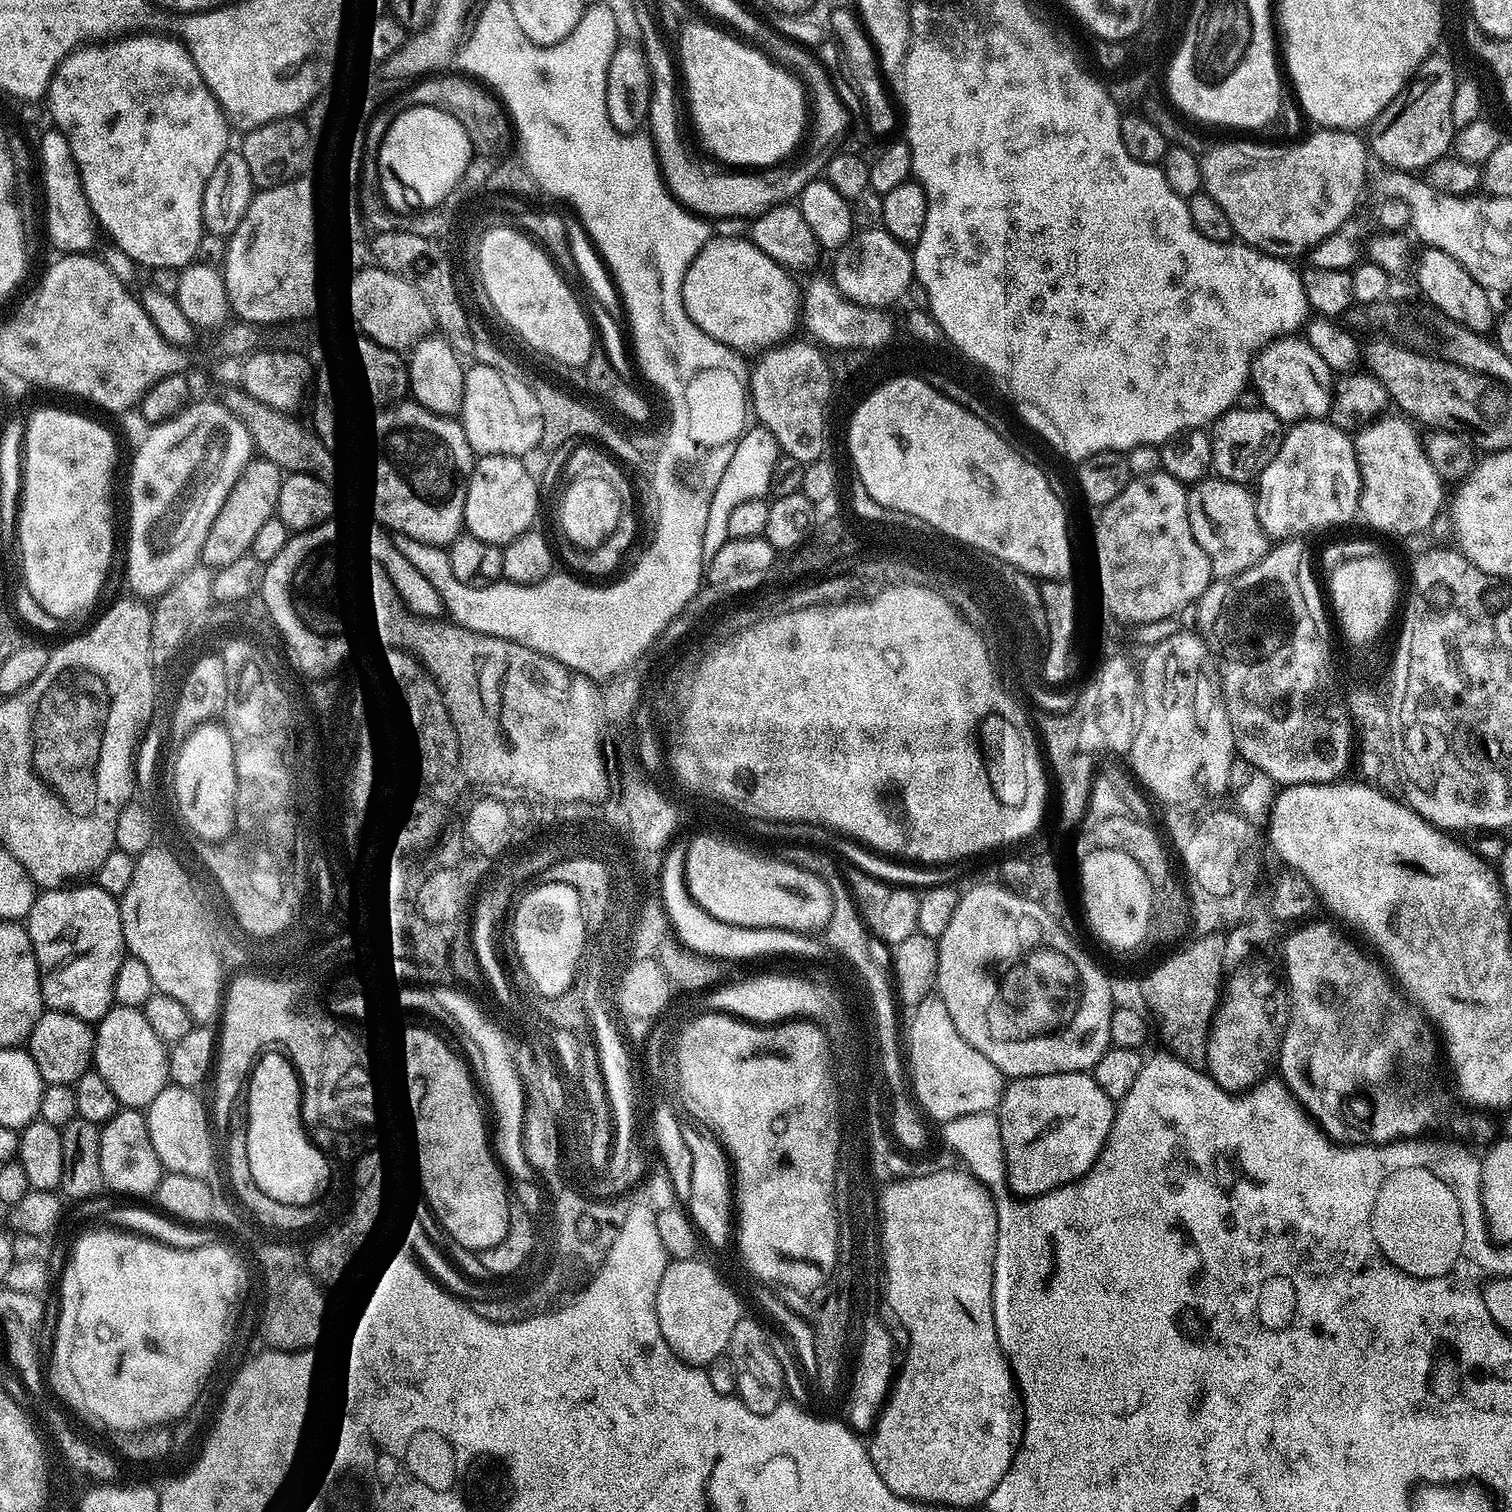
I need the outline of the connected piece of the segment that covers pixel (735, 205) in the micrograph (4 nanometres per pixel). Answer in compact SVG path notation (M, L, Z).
M656 64L656 68L660 68L660 80L664 80L664 88L660 88L660 100L652 100L650 139L656 146L656 159L660 162L665 183L671 189L672 195L688 211L705 218L713 218L712 216L755 218L769 212L774 206L797 199L792 193L792 188L780 188L784 180L776 180L776 176L765 176L762 170L729 170L719 163L715 168L708 168L708 159L706 163L700 164L704 156L699 160L688 160L688 156L680 152L680 140L685 137L685 133L676 136L676 131L682 128L682 121L676 113L678 88L668 88L668 68L664 68L664 64Z

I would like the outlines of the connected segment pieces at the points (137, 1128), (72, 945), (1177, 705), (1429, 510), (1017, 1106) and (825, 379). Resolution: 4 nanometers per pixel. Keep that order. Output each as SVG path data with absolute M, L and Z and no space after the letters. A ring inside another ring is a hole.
M124 1108L111 1116L99 1132L96 1149L104 1188L112 1192L125 1192L128 1196L155 1193L162 1169L160 1159L156 1157L148 1142L145 1117L135 1108Z
M98 886L76 887L41 891L28 911L26 931L36 957L41 1001L51 1011L98 1022L114 1004L114 973L122 956L118 904L113 893Z
M1181 630L1151 645L1153 659L1148 660L1141 674L1145 714L1142 726L1139 727L1137 737L1134 739L1133 748L1126 754L1127 759L1132 759L1131 775L1137 781L1140 779L1164 806L1187 805L1188 800L1208 800L1211 796L1227 793L1230 766L1238 757L1230 714L1224 701L1222 672L1218 667L1217 657L1209 641L1199 631L1196 632Z
M1403 414L1396 416L1381 415L1365 424L1355 433L1354 443L1358 470L1361 476L1359 515L1376 532L1389 532L1392 536L1412 536L1415 532L1424 532L1436 520L1440 507L1445 507L1445 481L1430 466L1430 458L1424 449L1424 442L1417 425Z
M1059 1072L1058 1074L1046 1074L1045 1076L1021 1076L1013 1079L1004 1089L1004 1095L1000 1097L998 1105L1000 1117L1000 1137L1002 1138L1002 1150L1004 1151L1004 1175L1008 1178L1008 1187L1013 1197L1031 1198L1034 1196L1046 1196L1063 1184L1074 1184L1084 1176L1093 1166L1100 1151L1108 1142L1108 1135L1112 1129L1112 1123L1116 1117L1114 1102L1106 1094L1102 1094L1102 1086L1088 1072Z
M796 339L761 351L760 361L751 365L750 408L780 443L781 453L806 465L811 460L821 459L826 452L826 444L821 439L821 425L833 369L829 357L815 343Z

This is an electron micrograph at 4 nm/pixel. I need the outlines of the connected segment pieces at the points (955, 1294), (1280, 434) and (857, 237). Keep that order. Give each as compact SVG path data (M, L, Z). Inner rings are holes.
M933 1170L925 1176L916 1174L911 1178L904 1178L901 1184L889 1183L883 1201L888 1211L888 1259L882 1262L882 1292L885 1297L888 1295L888 1308L900 1319L900 1324L908 1335L908 1353L904 1356L904 1365L899 1365L890 1395L871 1429L870 1439L867 1441L868 1455L874 1462L874 1470L878 1470L882 1482L886 1482L886 1486L890 1486L890 1490L902 1498L915 1500L918 1504L938 1504L945 1509L983 1505L989 1494L998 1486L998 1482L1002 1482L1006 1470L1010 1470L1016 1447L1020 1445L1024 1433L1024 1401L1018 1395L1012 1370L1000 1348L994 1326L992 1279L996 1253L996 1206L992 1203L988 1189L967 1170L961 1170L954 1178L942 1175L939 1170Z
M1233 406L1211 425L1212 468L1215 475L1235 484L1255 481L1264 467L1278 454L1285 435L1285 425L1270 409L1263 406L1240 408Z
M877 226L857 231L851 240L847 240L835 253L836 261L832 264L830 278L835 281L840 293L867 308L887 309L888 304L900 300L908 292L908 287L913 287L914 273L912 270L912 254L909 245L903 244L898 237L892 235L887 228Z

